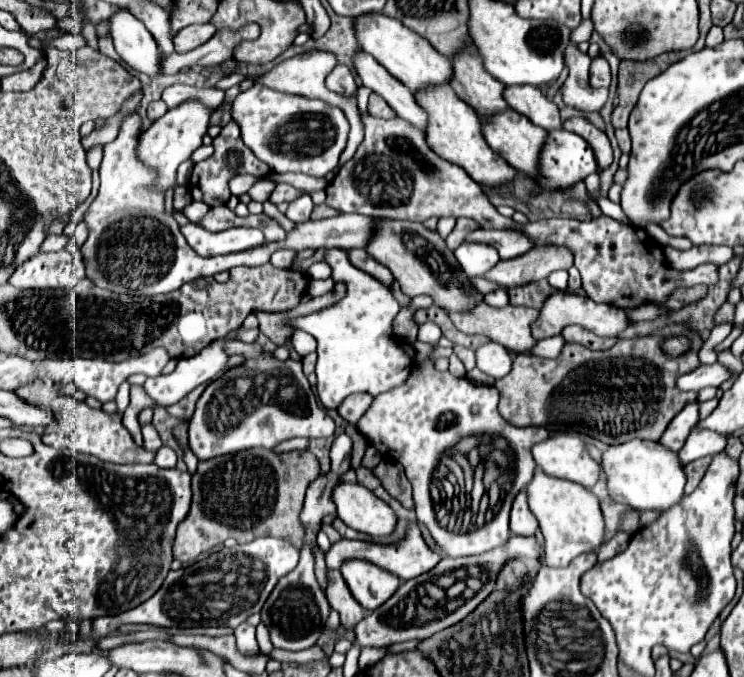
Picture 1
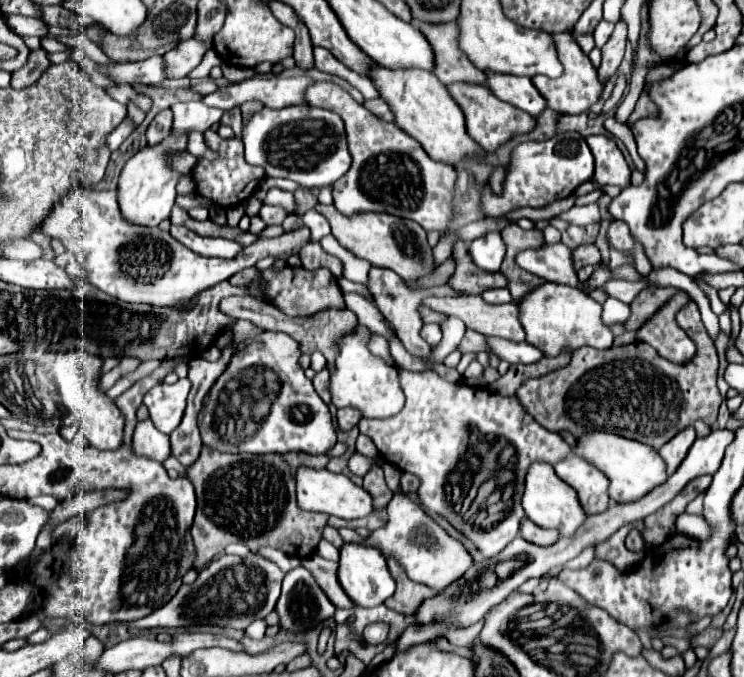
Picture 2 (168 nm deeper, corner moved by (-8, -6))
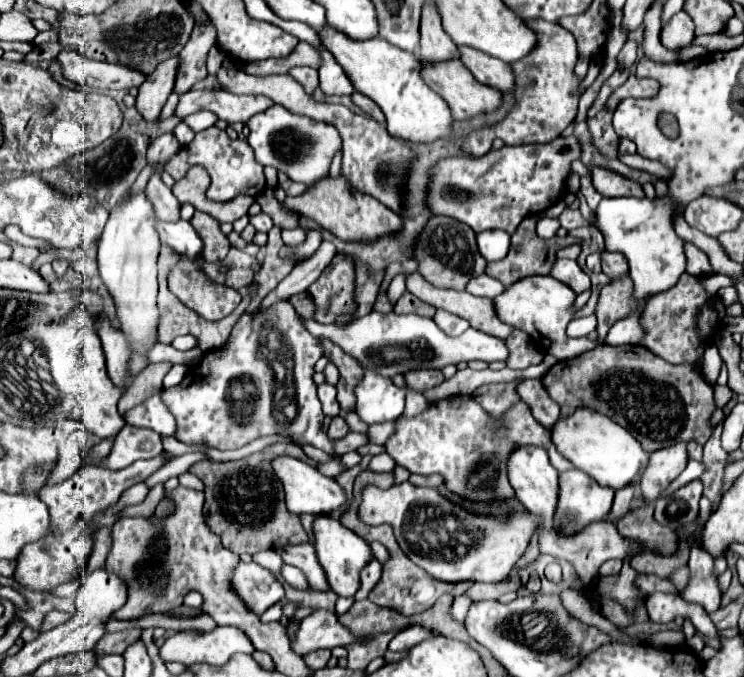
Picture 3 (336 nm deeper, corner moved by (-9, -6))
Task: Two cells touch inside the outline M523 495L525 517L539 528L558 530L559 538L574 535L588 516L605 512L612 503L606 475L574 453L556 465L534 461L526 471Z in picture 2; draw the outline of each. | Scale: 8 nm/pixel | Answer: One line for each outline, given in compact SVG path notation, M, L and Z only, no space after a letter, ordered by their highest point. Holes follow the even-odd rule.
M574 453L553 467L558 478L576 491L578 500L588 516L595 516L609 508L612 503L609 498L609 480L599 468Z
M534 461L527 468L522 496L522 506L525 517L542 529L555 529L559 531L559 538L574 535L578 527L588 518L582 508L578 495L574 489L558 478L553 464L549 462Z

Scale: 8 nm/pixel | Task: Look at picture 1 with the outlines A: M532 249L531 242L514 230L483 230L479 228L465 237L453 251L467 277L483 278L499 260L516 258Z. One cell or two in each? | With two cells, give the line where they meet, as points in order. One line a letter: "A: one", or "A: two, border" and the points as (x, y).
A: two, border (464, 240), (491, 245), (501, 259)

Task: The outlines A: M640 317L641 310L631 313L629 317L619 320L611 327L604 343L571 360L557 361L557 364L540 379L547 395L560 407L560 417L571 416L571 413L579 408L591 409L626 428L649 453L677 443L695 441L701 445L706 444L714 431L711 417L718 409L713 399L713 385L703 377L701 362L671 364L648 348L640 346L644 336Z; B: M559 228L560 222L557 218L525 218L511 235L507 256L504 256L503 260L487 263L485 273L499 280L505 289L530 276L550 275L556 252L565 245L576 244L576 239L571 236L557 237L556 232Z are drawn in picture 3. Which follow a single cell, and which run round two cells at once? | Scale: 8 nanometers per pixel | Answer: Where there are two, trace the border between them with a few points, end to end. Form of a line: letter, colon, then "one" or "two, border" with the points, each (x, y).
A: two, border (604, 342), (611, 345), (639, 344)
B: two, border (538, 219), (535, 223), (535, 231), (541, 237), (549, 238), (555, 235)

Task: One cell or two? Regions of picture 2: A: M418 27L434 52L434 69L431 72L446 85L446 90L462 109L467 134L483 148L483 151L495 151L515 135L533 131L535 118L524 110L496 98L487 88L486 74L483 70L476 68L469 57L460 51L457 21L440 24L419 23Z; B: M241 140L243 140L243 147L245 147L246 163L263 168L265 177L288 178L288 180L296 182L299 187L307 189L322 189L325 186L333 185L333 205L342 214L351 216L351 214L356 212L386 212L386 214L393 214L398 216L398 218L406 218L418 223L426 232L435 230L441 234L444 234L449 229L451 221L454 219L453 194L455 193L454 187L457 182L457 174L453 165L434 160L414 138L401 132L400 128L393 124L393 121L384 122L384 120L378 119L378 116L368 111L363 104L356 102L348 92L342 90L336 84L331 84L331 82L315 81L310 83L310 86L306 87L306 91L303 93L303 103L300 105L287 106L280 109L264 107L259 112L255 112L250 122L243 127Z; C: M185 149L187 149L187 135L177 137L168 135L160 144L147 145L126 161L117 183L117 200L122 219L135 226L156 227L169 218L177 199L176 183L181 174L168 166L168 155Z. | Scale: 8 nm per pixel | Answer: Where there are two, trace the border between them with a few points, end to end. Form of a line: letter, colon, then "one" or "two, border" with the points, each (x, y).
A: two, border (446, 85), (453, 82), (482, 83), (486, 85)
B: two, border (303, 103), (333, 111), (344, 126), (347, 150), (351, 162), (347, 170), (333, 185)
C: one

